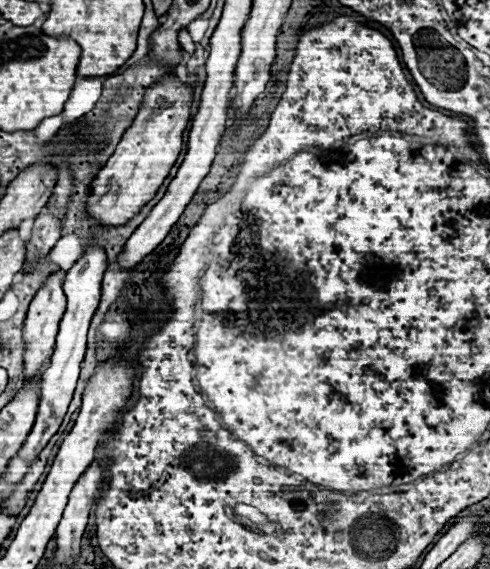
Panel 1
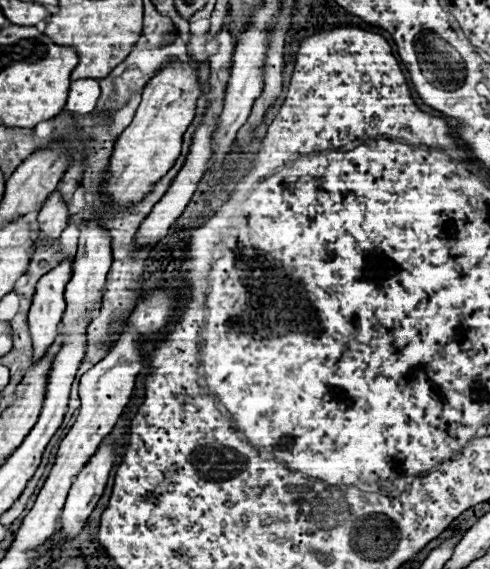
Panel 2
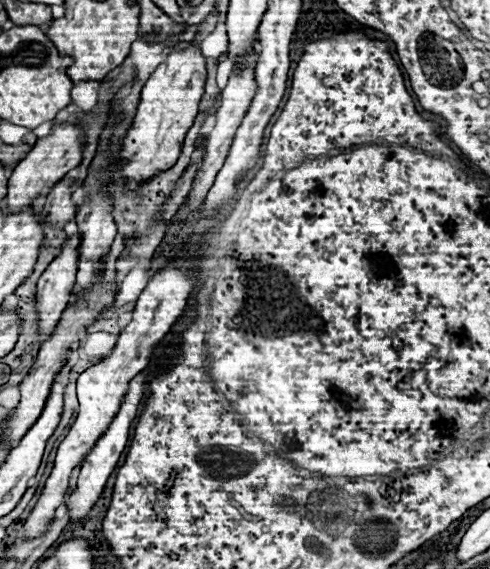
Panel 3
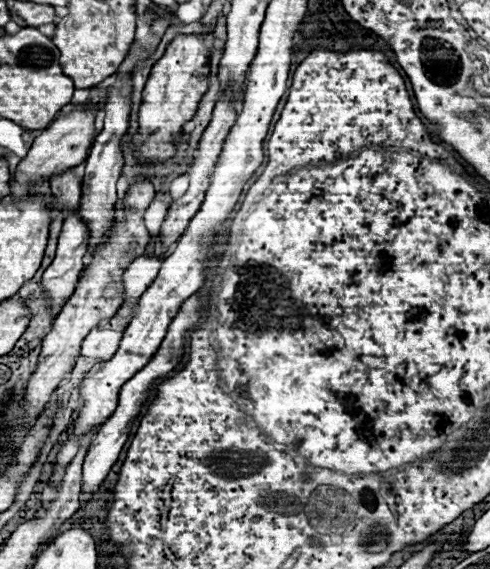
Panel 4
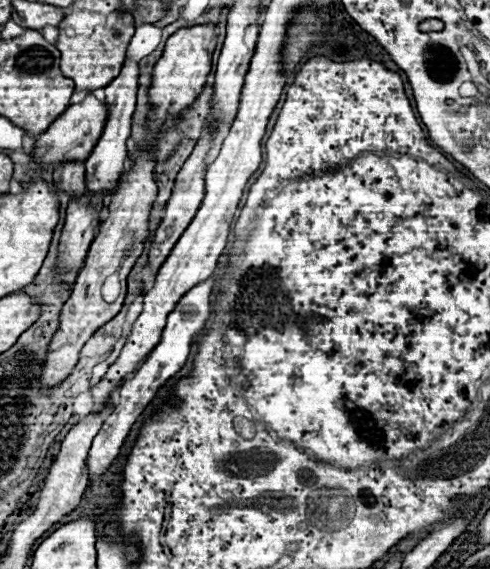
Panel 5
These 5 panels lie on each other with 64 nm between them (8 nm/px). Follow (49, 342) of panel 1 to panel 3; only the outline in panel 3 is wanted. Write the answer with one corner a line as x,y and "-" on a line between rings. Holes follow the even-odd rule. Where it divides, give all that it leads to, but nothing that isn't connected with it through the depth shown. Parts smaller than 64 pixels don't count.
80,232
66,236
60,256
46,268
38,280
38,316
40,316
40,334
50,336
58,318
70,302
70,290
76,282
80,258

